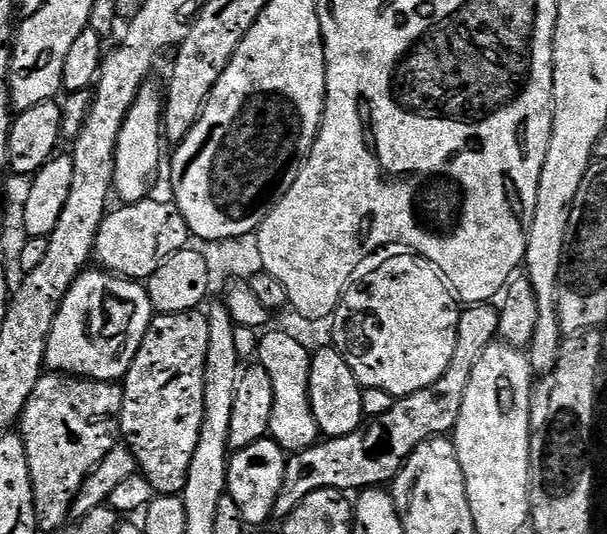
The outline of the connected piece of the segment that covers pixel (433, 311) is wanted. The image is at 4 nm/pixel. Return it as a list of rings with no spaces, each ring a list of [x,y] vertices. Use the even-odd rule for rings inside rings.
[[[409,250],[399,253],[399,256],[390,256],[383,264],[376,265],[363,280],[355,279],[343,294],[332,317],[333,347],[338,349],[344,362],[348,362],[358,383],[363,388],[388,390],[388,394],[396,398],[416,394],[416,390],[432,386],[432,382],[448,370],[448,362],[452,362],[452,354],[456,351],[460,315],[459,301],[438,267]]]

